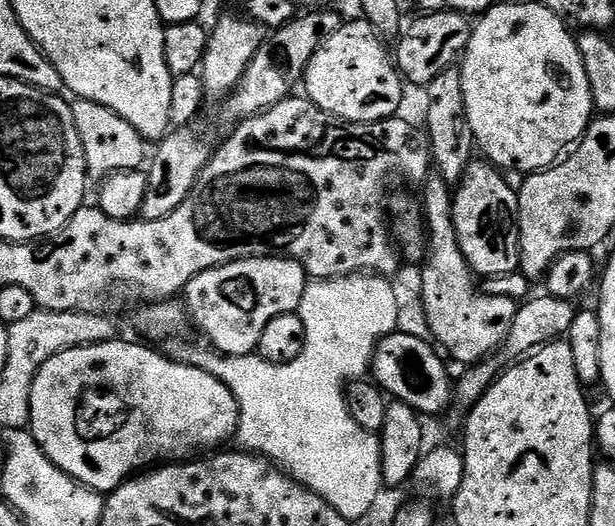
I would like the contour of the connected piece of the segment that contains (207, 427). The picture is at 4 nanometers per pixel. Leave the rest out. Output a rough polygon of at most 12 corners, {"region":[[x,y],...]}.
{"region":[[148,344],[56,353],[29,429],[108,495],[237,431],[217,377]]}

